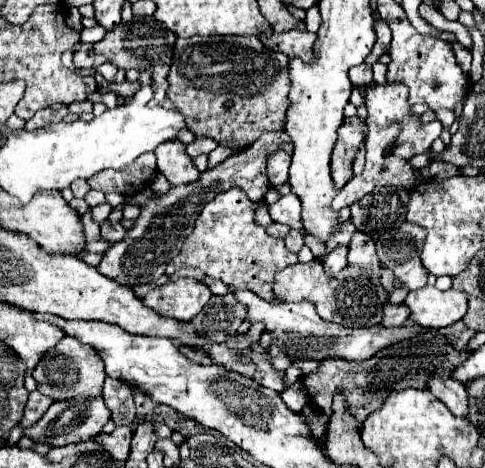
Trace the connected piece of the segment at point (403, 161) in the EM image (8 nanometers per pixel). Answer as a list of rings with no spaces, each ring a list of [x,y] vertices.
[[[372,84],[362,90],[368,108],[368,138],[366,138],[366,166],[360,176],[354,176],[344,190],[340,190],[334,200],[334,212],[342,208],[350,208],[362,196],[370,194],[376,184],[382,186],[398,186],[398,188],[412,188],[416,186],[414,168],[410,166],[410,158],[416,154],[424,154],[430,150],[432,142],[440,136],[442,124],[430,122],[422,124],[420,116],[412,114],[412,106],[408,104],[408,88],[402,84]]]

